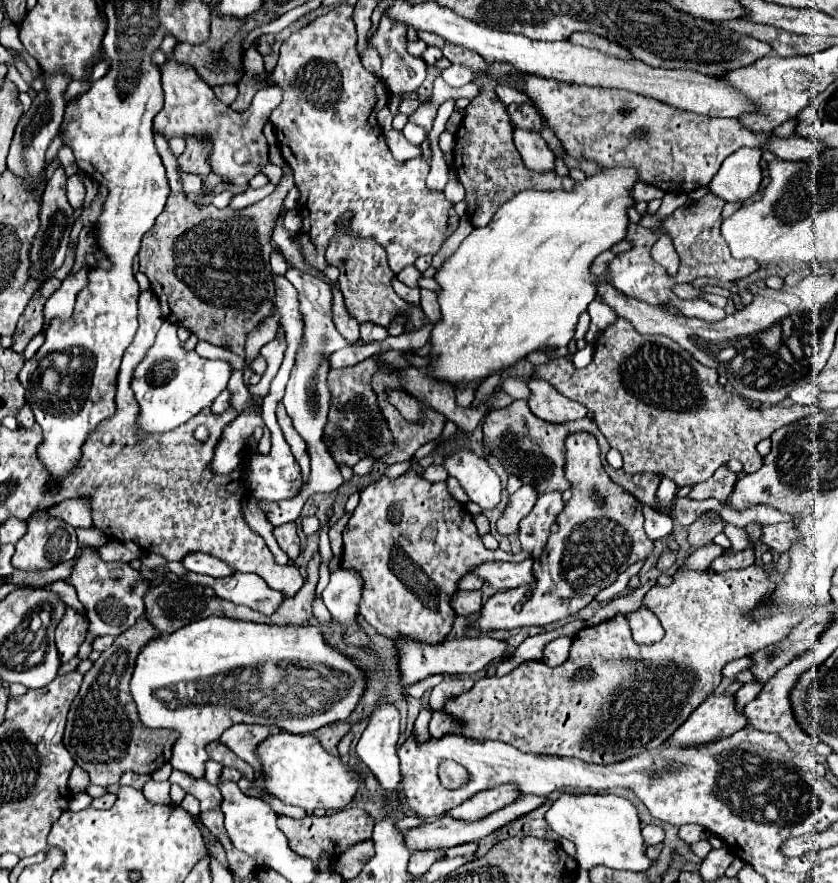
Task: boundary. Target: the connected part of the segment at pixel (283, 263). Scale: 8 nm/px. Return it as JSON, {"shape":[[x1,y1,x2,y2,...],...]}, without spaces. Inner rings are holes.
{"shape":[[275,248,271,254,271,268,273,268,273,274,285,274,287,272,287,260,279,248]]}

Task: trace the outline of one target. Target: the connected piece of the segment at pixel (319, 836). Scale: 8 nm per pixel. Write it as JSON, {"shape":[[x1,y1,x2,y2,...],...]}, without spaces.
{"shape":[[343,808,343,810,335,810,335,812,321,816,321,818,315,814,305,816,301,820,279,816,277,824,279,824,281,832,287,834,287,838,291,840,291,848,295,848,295,852,299,852,301,856,309,856,309,858,317,860,323,850,331,852,333,856,339,856,347,846,371,838,373,818,361,808]]}

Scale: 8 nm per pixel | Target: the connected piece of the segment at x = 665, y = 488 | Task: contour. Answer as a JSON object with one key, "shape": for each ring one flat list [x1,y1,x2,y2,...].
{"shape":[[663,478,661,484,659,484,659,490,657,490,657,498,659,498,659,502,661,502,663,506,669,506,671,500,673,500,673,496,675,496,675,490,677,490,675,482]]}

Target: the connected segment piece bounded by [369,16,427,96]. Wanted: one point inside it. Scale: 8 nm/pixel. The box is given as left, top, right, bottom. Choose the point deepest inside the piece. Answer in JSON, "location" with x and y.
{"location":[402,73]}

